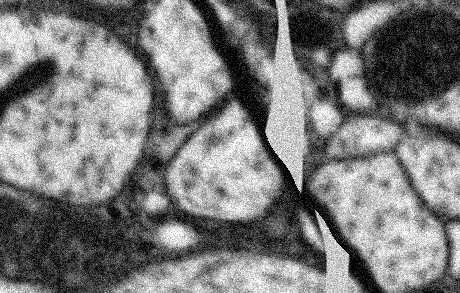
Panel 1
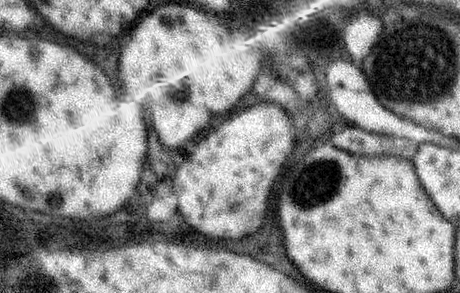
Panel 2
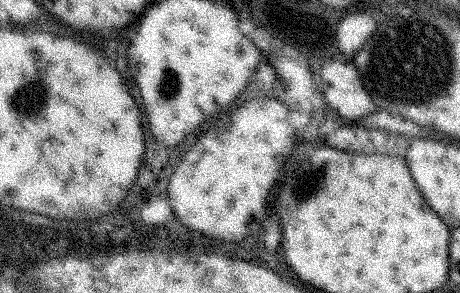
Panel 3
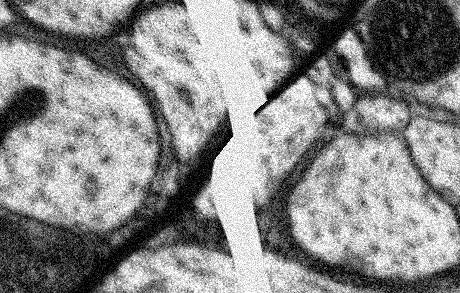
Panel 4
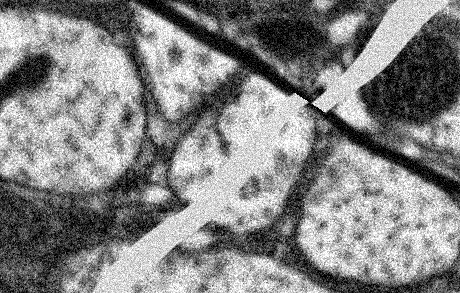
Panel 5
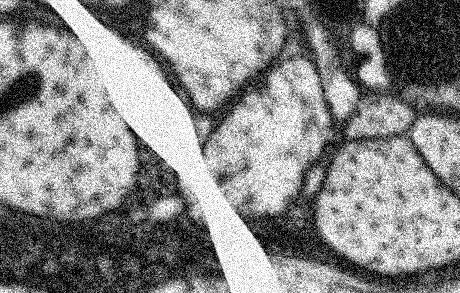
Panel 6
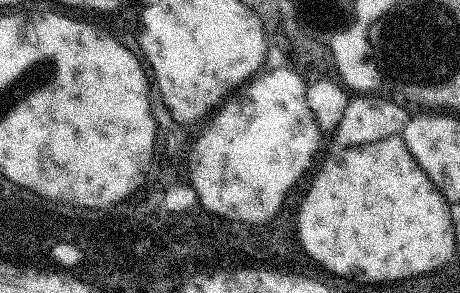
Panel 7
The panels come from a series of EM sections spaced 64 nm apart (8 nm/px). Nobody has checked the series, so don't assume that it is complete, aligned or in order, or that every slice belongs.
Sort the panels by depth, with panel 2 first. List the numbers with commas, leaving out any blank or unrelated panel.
2, 3, 5, 4, 1, 6, 7

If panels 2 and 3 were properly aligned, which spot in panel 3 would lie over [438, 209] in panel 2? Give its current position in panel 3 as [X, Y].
[430, 212]

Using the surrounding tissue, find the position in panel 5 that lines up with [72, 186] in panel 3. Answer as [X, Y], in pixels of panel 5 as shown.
[65, 162]

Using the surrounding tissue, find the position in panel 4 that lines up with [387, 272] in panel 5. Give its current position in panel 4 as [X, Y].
[393, 270]

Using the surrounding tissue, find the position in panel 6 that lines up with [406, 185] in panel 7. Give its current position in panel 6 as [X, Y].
[417, 178]

